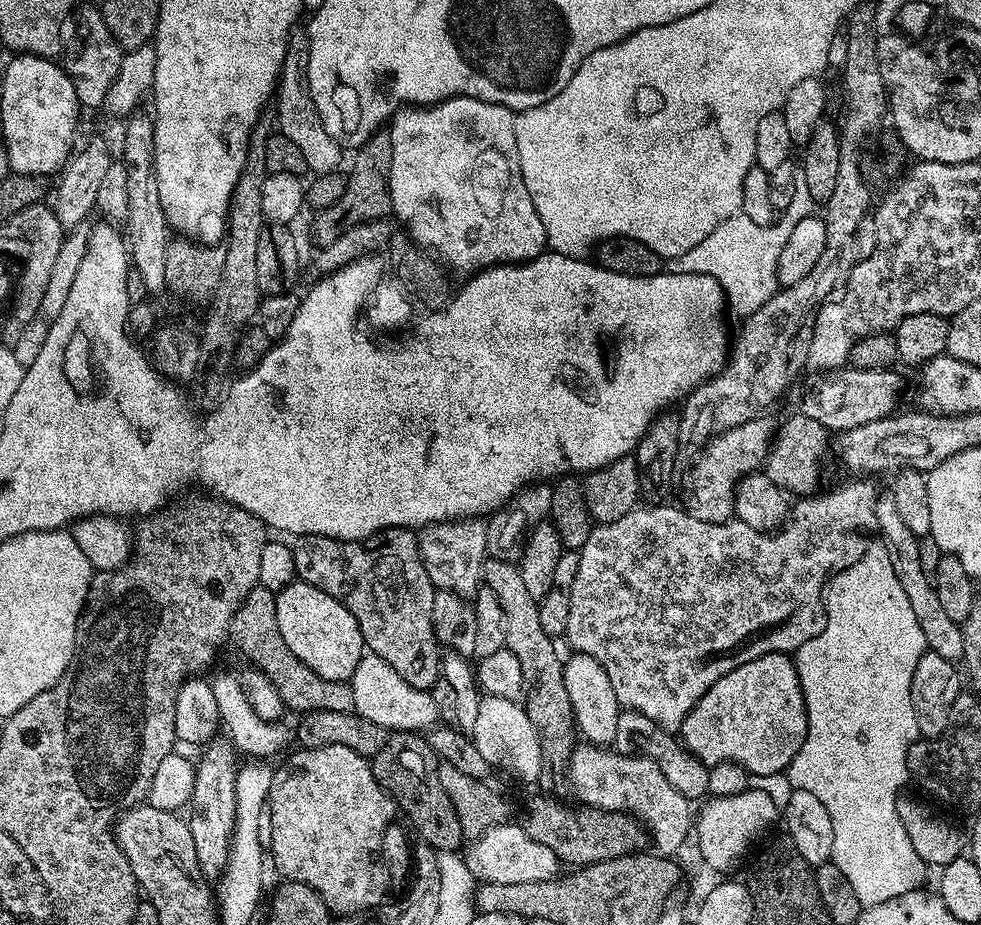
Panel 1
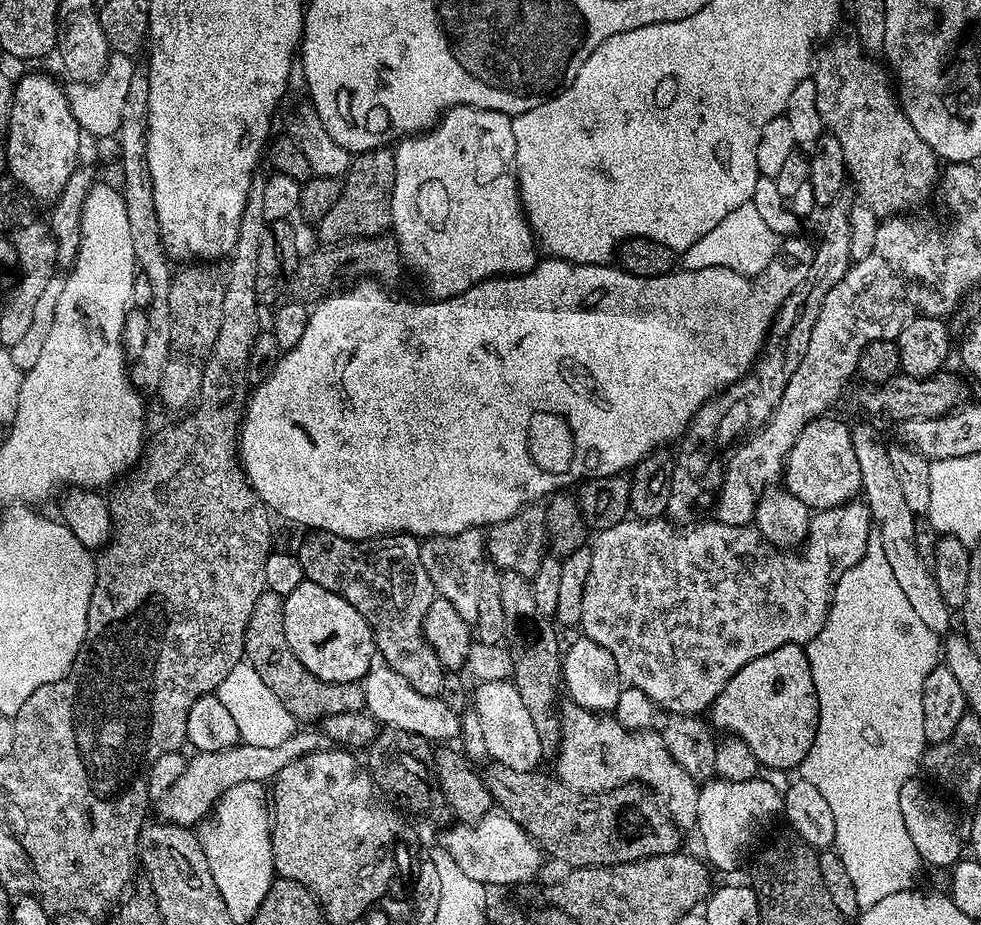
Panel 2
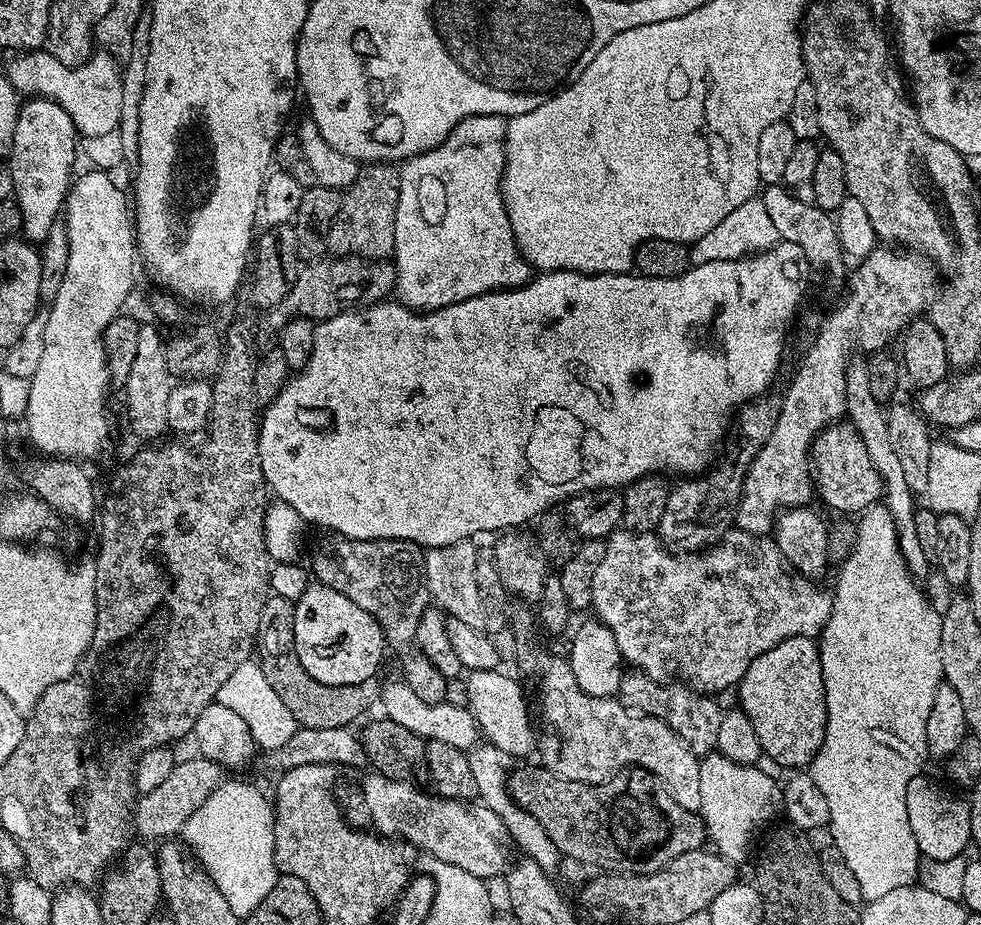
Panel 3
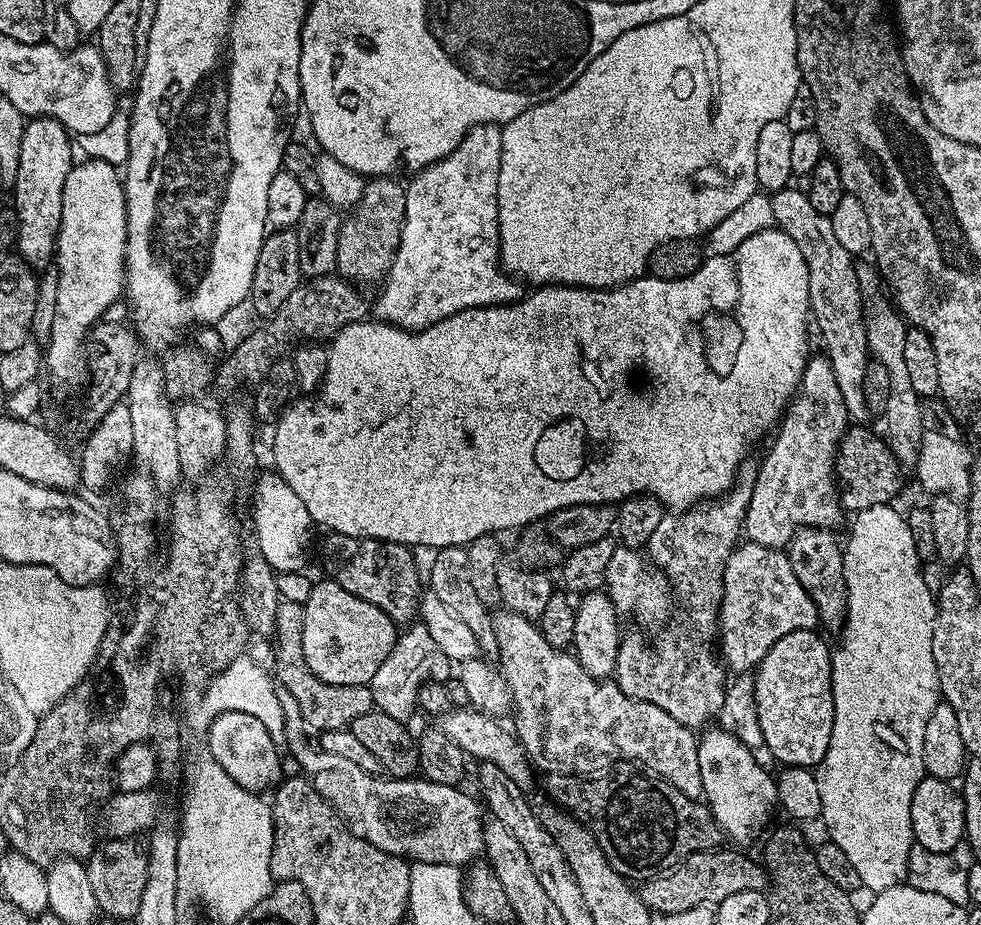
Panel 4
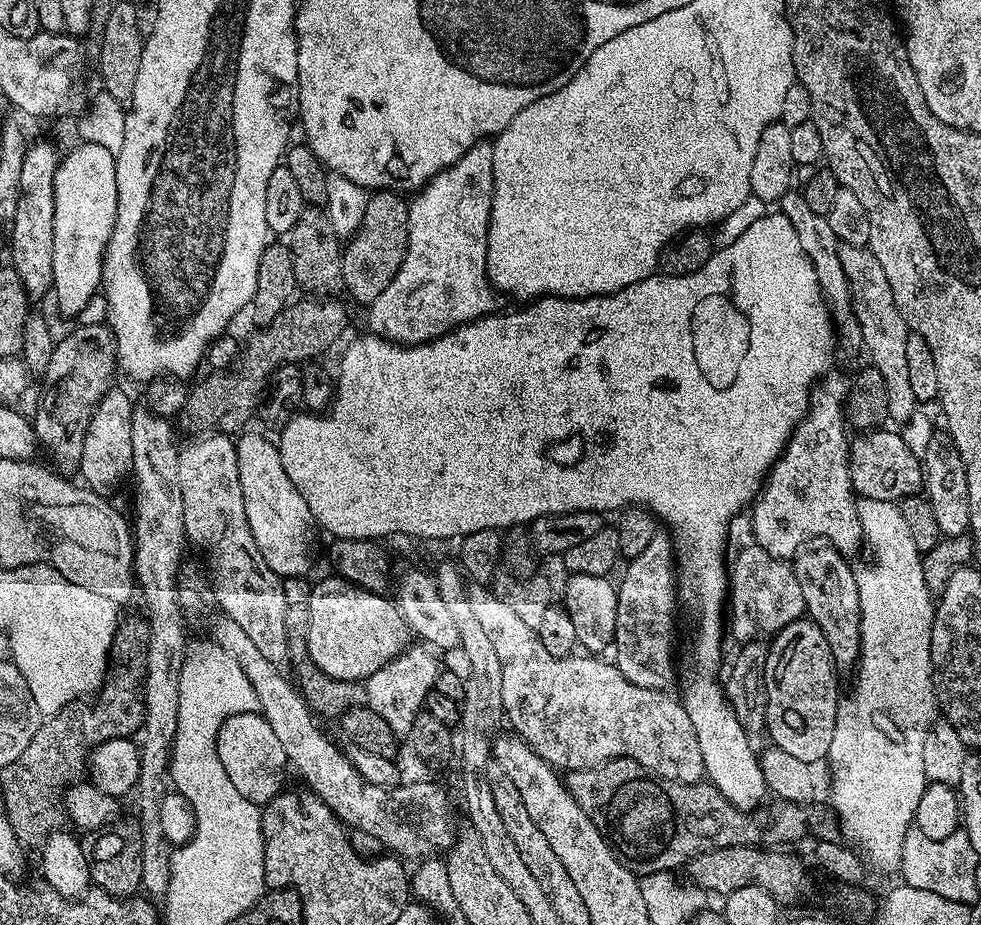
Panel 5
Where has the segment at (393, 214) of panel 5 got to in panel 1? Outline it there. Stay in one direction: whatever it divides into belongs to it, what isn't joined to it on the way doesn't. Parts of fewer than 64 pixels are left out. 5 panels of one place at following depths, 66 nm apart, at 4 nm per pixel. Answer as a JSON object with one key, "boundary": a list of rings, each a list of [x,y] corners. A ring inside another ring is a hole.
{"boundary":[[[381,130],[374,133],[365,144],[359,145],[355,152],[356,161],[352,164],[352,172],[349,171],[347,173],[348,185],[342,194],[342,198],[338,198],[338,202],[334,202],[334,206],[321,208],[315,213],[316,221],[312,224],[312,236],[317,240],[317,245],[323,246],[334,242],[334,238],[338,238],[350,226],[361,224],[367,220],[382,220],[392,212],[392,199],[390,198],[390,186],[388,185],[392,147],[390,146],[390,138],[387,131]]]}

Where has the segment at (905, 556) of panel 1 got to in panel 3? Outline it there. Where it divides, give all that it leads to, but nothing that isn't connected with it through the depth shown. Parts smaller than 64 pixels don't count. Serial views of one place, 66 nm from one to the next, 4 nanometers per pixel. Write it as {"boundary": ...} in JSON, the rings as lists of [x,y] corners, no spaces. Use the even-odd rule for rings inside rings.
{"boundary":[[[853,355],[848,362],[846,370],[846,416],[852,425],[858,430],[862,442],[866,444],[866,454],[870,454],[870,462],[874,470],[884,483],[884,495],[882,503],[888,508],[894,518],[896,536],[900,540],[900,547],[904,550],[918,549],[918,534],[914,530],[914,514],[917,510],[917,501],[914,502],[914,494],[906,486],[906,478],[902,475],[902,465],[898,463],[898,457],[894,454],[894,446],[890,446],[890,430],[888,429],[888,417],[886,408],[881,401],[870,394],[870,374],[868,373],[867,359],[862,355]]]}

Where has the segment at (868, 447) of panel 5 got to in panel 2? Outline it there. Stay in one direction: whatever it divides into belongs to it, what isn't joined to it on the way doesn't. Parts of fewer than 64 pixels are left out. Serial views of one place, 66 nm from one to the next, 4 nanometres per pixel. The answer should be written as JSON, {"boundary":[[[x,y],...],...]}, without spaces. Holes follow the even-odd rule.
{"boundary":[[[825,414],[816,420],[811,420],[798,434],[798,438],[788,451],[788,457],[784,460],[783,487],[794,498],[798,498],[810,510],[821,508],[833,508],[839,504],[846,504],[857,499],[861,491],[862,470],[858,466],[858,454],[854,454],[854,442],[852,441],[852,429],[846,423],[835,420],[832,414]]]}

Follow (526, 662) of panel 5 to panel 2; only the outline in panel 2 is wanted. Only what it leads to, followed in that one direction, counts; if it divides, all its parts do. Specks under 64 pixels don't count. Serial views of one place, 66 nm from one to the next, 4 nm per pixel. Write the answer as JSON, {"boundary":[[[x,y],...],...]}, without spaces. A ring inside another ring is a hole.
{"boundary":[[[571,702],[561,703],[558,715],[560,718],[560,748],[554,757],[554,763],[556,763],[554,772],[567,788],[582,792],[586,796],[597,796],[599,792],[609,792],[624,784],[635,782],[651,790],[657,797],[668,796],[666,811],[677,828],[695,829],[698,818],[698,794],[700,793],[697,781],[693,780],[690,774],[686,774],[682,766],[678,766],[678,762],[668,753],[664,739],[657,732],[629,732],[617,722],[615,715],[588,712]]]}

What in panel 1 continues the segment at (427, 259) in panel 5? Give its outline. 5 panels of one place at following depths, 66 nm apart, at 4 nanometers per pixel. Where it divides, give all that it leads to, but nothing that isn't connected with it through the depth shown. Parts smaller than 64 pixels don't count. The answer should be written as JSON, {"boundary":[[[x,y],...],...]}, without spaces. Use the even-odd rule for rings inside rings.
{"boundary":[[[451,96],[438,104],[401,108],[387,129],[392,147],[388,185],[395,219],[416,244],[434,250],[449,269],[475,274],[495,264],[525,264],[543,256],[548,248],[542,218],[538,218],[522,178],[514,138],[515,121],[512,109],[506,106],[469,96]]]}

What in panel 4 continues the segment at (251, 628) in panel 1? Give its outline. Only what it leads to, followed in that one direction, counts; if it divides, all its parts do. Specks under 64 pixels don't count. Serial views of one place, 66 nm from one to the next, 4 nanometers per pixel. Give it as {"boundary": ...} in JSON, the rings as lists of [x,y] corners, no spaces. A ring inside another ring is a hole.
{"boundary":[[[281,600],[276,611],[276,672],[274,680],[283,691],[298,702],[298,710],[302,714],[305,725],[309,729],[316,728],[317,733],[333,732],[339,728],[348,728],[354,722],[354,718],[360,718],[362,714],[373,711],[372,689],[366,684],[354,686],[342,686],[322,682],[306,666],[306,654],[302,654],[302,622],[304,621],[304,605],[298,602],[286,602]]]}

